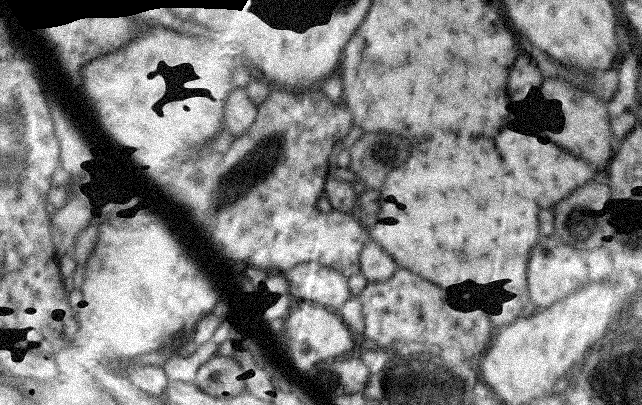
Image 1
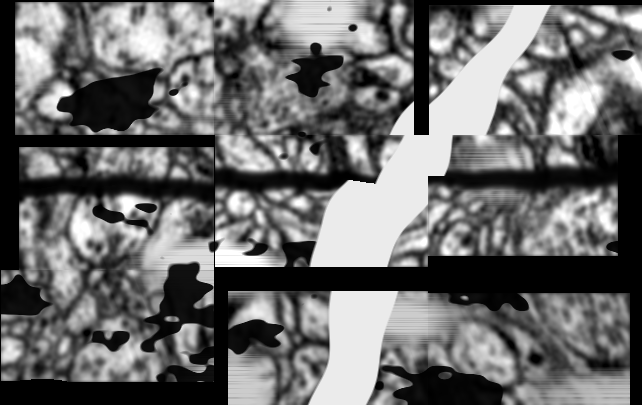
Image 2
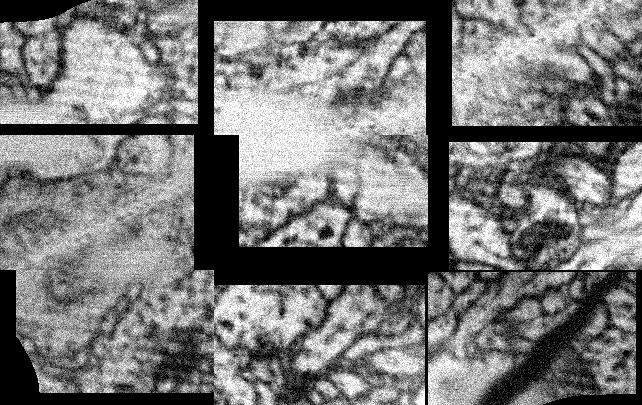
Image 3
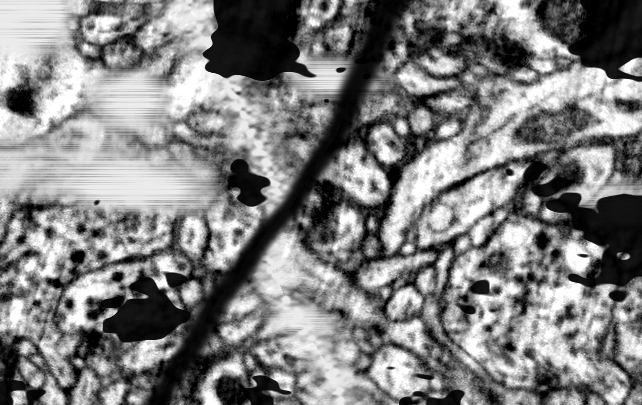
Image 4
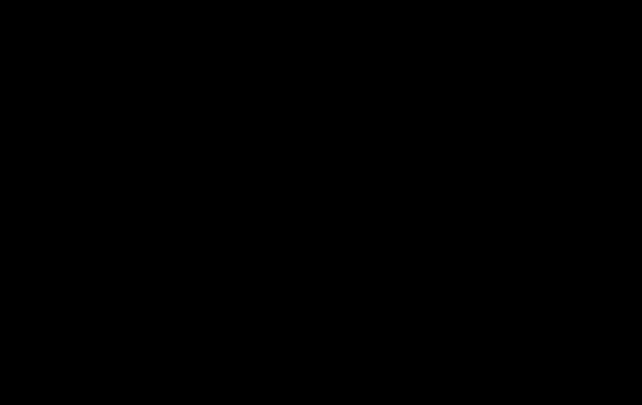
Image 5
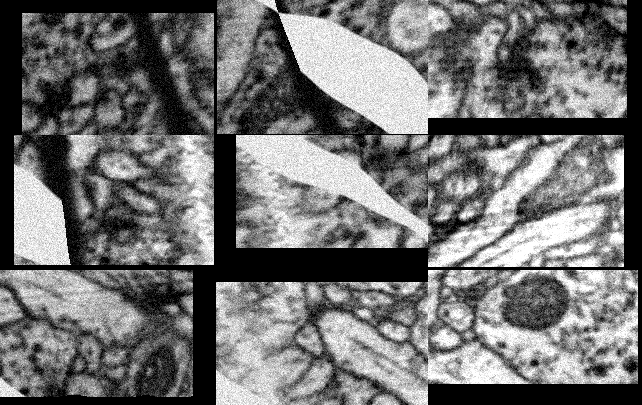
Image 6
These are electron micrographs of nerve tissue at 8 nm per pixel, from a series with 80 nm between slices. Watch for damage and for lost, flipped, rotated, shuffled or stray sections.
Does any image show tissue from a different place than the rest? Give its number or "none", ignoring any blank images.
1

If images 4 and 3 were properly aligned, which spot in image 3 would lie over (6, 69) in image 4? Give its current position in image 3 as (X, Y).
(79, 85)

